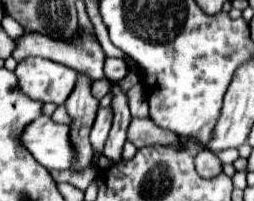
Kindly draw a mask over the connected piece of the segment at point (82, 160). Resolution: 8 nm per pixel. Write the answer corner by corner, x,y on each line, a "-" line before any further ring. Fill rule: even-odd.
79,76
75,92
65,102
67,114
71,116
71,130
69,130
69,140
75,150
75,162
73,170
81,170
91,166
93,162
93,152
89,144
89,132
97,114
99,100
91,96
91,78

